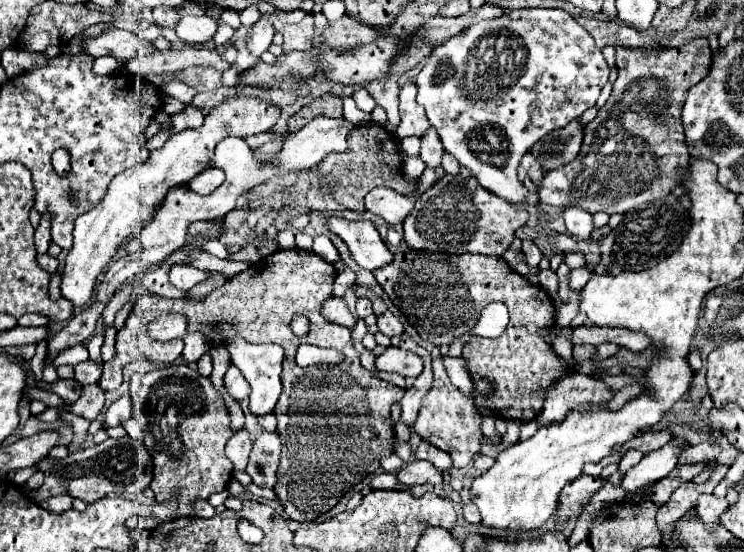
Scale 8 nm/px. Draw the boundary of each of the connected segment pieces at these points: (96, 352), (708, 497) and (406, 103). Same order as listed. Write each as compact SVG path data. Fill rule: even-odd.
M104 332L102 334L96 334L86 346L88 346L88 352L90 352L90 358L94 358L96 362L102 362L102 358L100 358L100 346L102 346L102 342L104 342Z
M702 494L696 510L706 528L712 530L716 524L720 524L720 516L728 510L728 502L726 498L716 498L714 494Z
M406 84L400 90L400 124L398 136L418 136L422 138L430 128L424 108L416 104L416 86Z

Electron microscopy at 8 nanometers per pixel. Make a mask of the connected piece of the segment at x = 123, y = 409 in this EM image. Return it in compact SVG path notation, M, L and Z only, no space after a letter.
M126 394L118 402L114 402L104 414L104 428L122 426L130 416L132 416L132 398L130 394Z

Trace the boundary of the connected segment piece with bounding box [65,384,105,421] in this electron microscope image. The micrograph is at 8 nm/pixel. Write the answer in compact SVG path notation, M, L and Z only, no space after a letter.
M92 384L84 386L80 398L72 404L65 403L65 407L72 414L92 421L101 412L104 403L104 391L97 384Z

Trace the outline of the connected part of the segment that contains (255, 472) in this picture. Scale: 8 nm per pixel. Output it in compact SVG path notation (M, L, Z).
M266 430L252 442L252 452L246 472L250 474L256 486L274 488L276 470L280 462L280 446L282 444L278 432L266 432Z

